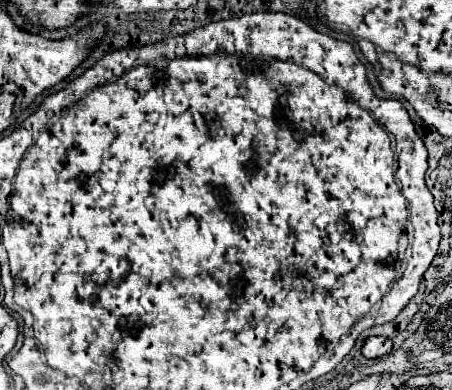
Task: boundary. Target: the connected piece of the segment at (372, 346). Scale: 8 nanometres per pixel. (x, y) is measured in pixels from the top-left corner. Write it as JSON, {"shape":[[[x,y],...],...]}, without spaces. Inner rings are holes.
{"shape":[[[371,336],[363,344],[363,356],[365,358],[381,358],[391,352],[391,340],[385,336]]]}

